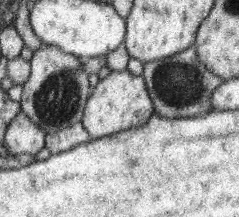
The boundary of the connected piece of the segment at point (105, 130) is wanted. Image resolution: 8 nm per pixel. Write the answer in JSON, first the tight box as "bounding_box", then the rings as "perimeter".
{"bounding_box":[81,70,153,138],"perimeter":[[[129,70],[113,71],[105,78],[100,79],[93,90],[93,95],[88,99],[87,107],[84,110],[84,117],[81,118],[83,127],[92,138],[102,138],[122,131],[143,126],[153,113],[152,99],[145,89],[143,76],[135,77]]]}

